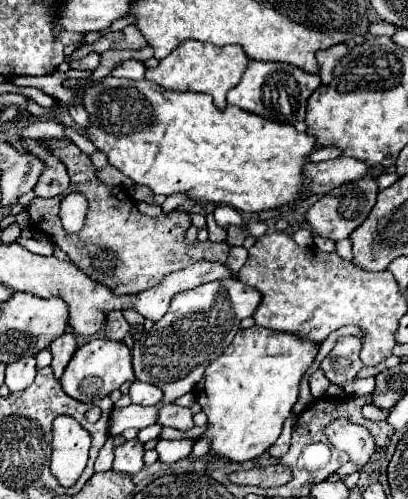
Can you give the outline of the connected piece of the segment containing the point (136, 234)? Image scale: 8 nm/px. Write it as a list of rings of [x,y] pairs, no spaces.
[[[44,141],[50,145],[54,155],[66,165],[70,175],[70,189],[80,191],[86,195],[90,209],[86,217],[86,225],[82,231],[68,235],[62,229],[58,207],[62,201],[62,195],[52,199],[34,199],[28,213],[32,227],[36,231],[44,231],[50,237],[56,239],[58,247],[70,257],[70,261],[80,267],[92,281],[110,287],[116,295],[130,295],[130,293],[142,293],[154,285],[158,285],[168,273],[180,271],[196,261],[228,261],[228,243],[214,243],[204,241],[194,247],[184,245],[184,233],[190,227],[190,219],[184,215],[184,211],[174,209],[168,215],[160,217],[146,217],[142,215],[136,205],[132,203],[132,197],[122,187],[110,187],[102,183],[96,177],[96,167],[90,163],[90,157],[84,155],[72,141]]]

